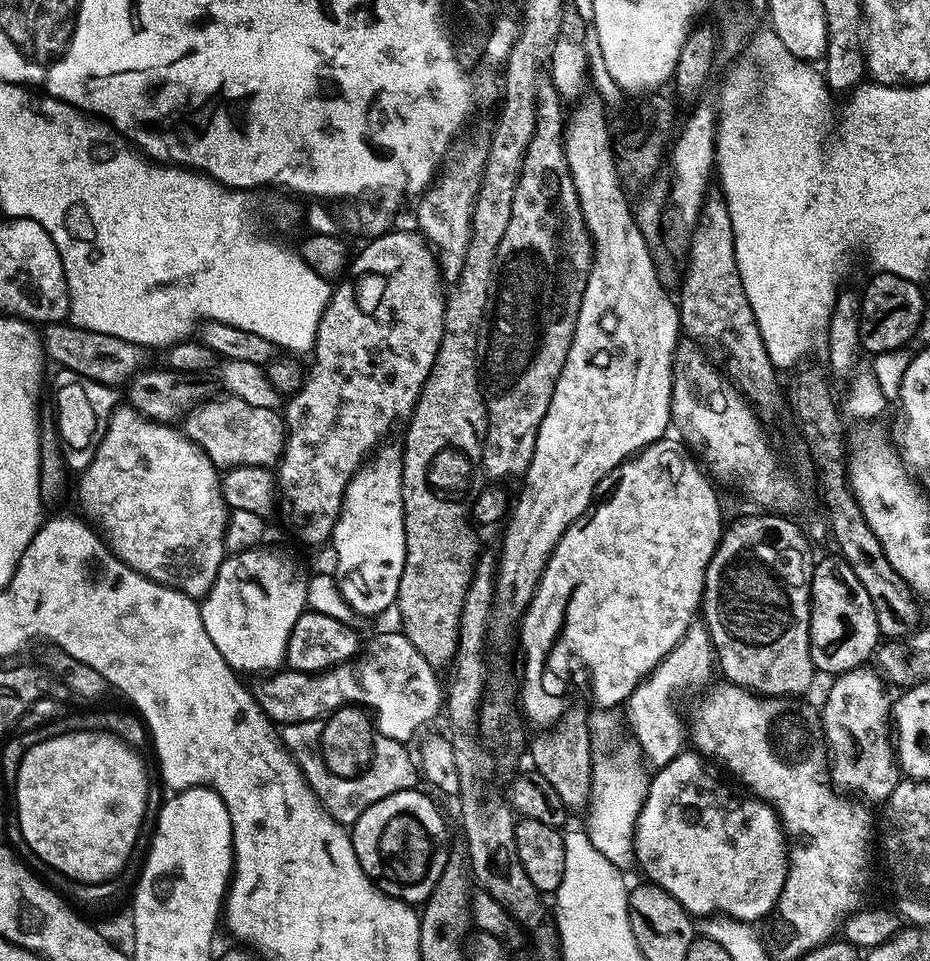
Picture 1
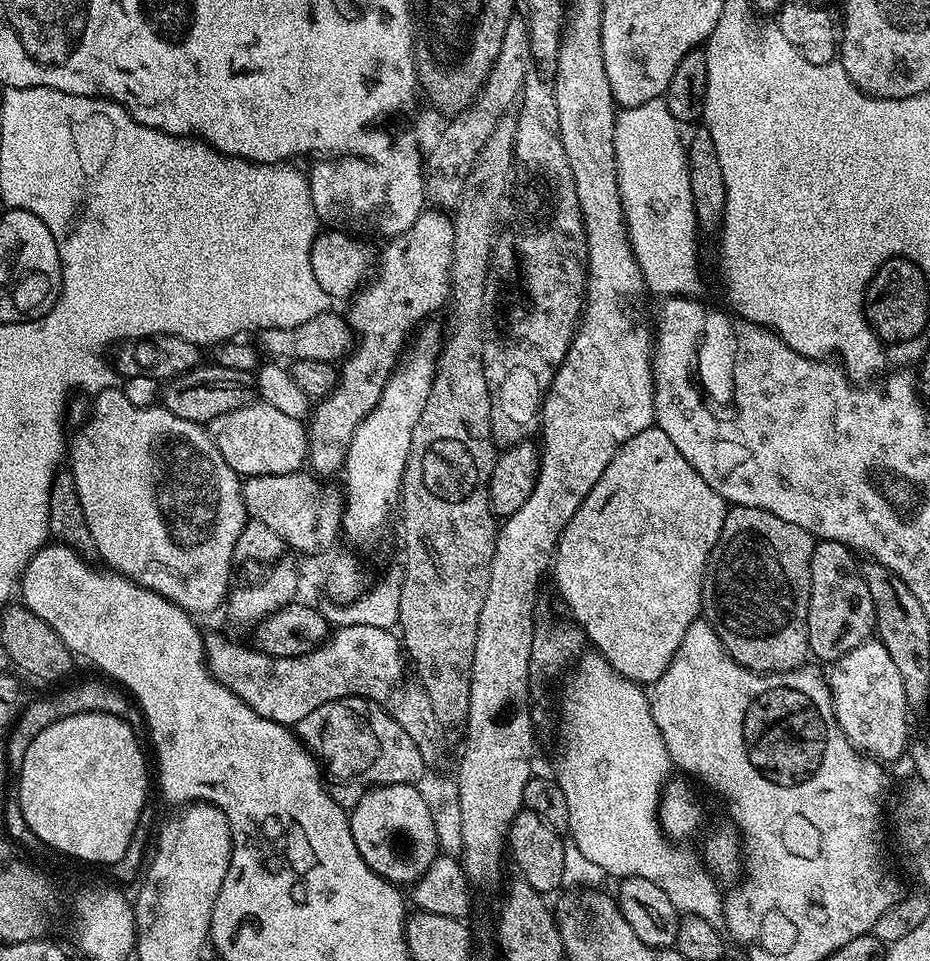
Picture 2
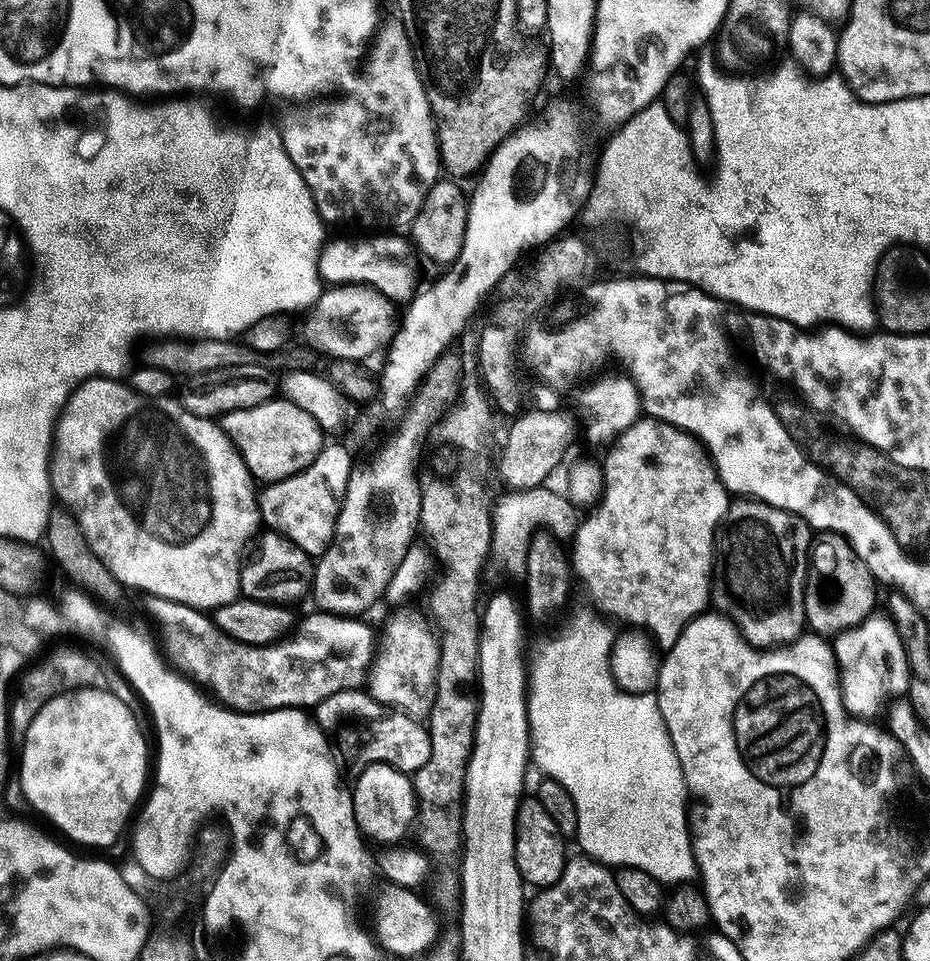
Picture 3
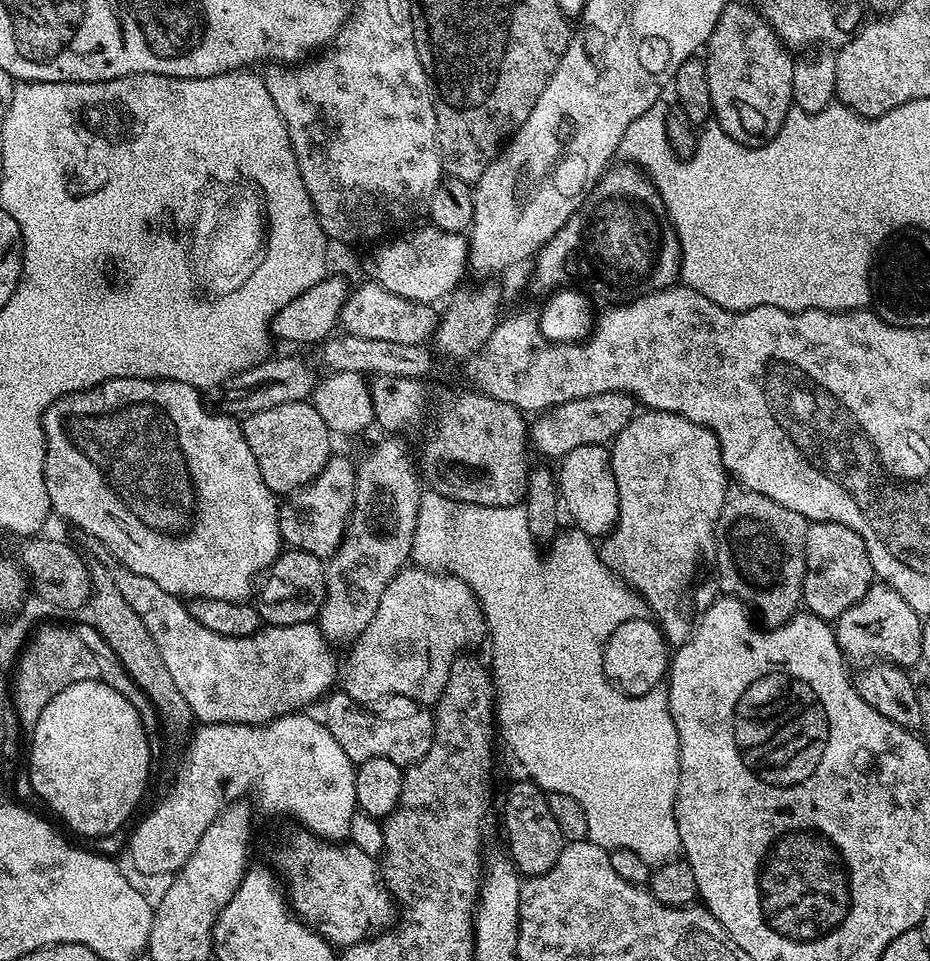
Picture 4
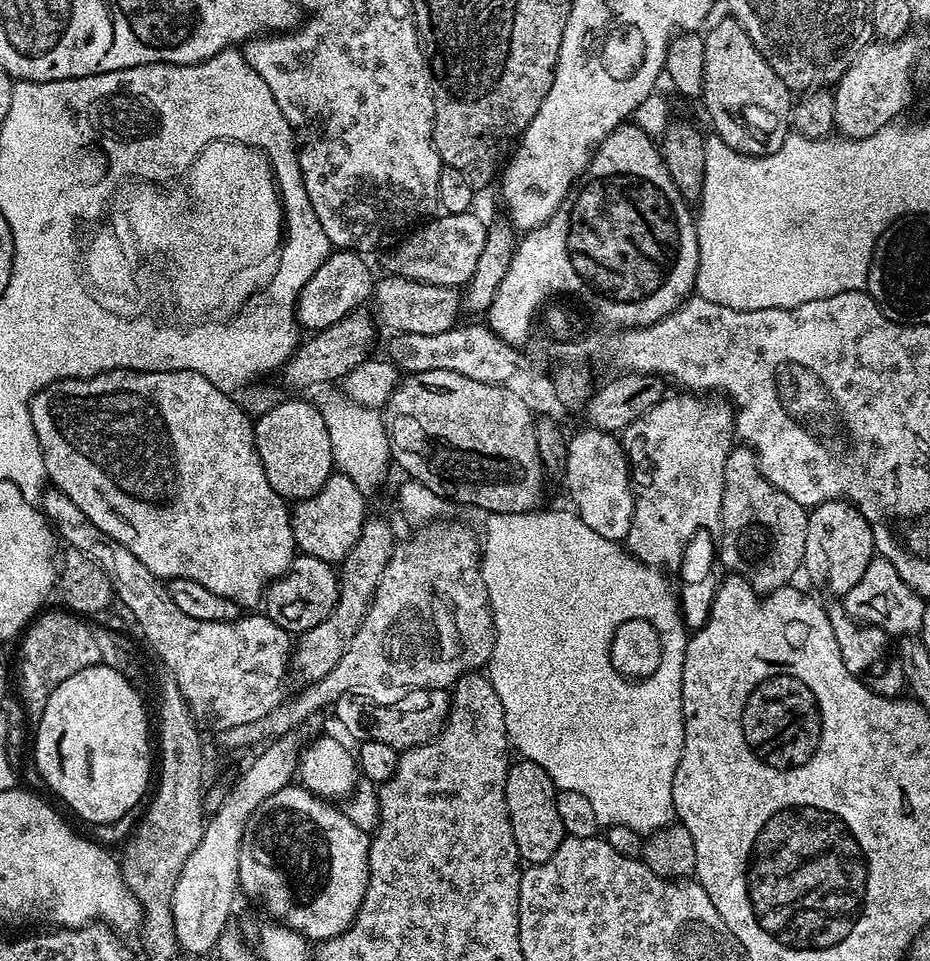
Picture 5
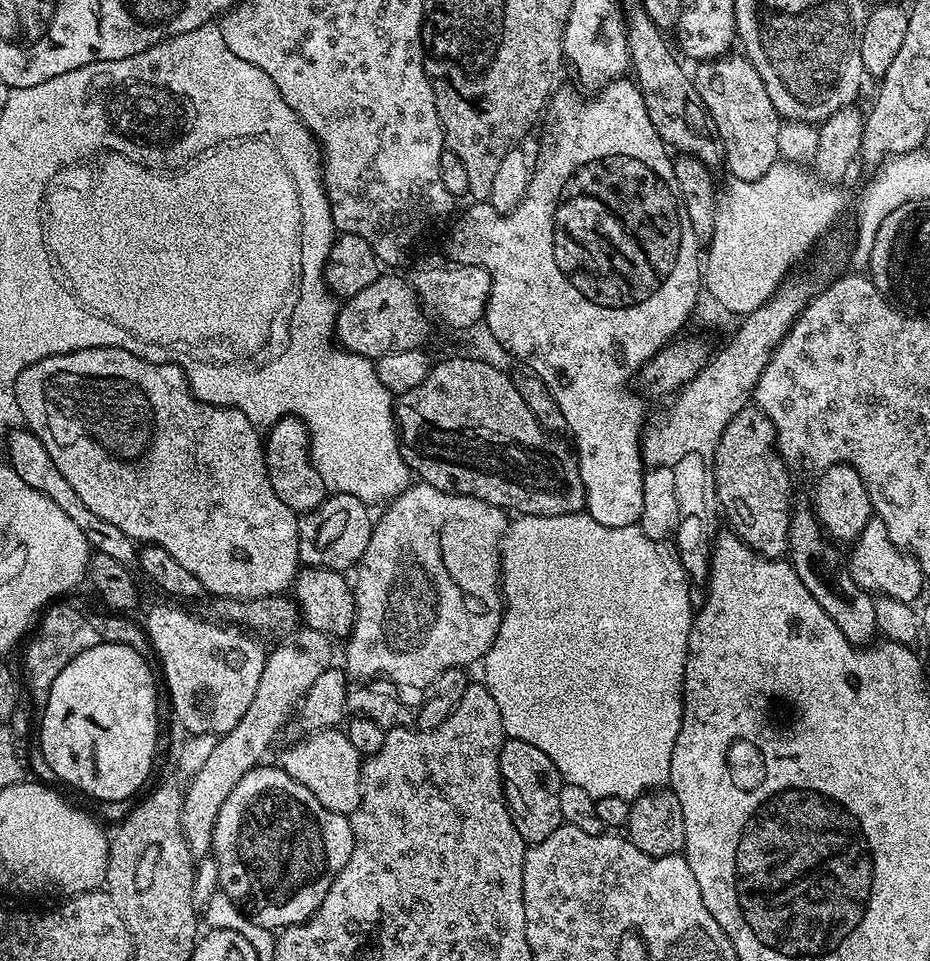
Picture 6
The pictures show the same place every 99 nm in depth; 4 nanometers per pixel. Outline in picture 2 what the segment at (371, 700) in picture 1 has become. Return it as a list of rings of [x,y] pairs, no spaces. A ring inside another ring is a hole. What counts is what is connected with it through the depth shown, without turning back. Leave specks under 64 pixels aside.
[[[346,626],[336,628],[313,652],[294,658],[267,656],[265,652],[255,647],[246,648],[242,644],[234,644],[216,632],[207,633],[204,636],[204,659],[208,661],[212,677],[222,682],[222,686],[226,686],[226,690],[234,693],[239,700],[246,702],[250,710],[254,710],[267,720],[285,726],[296,726],[300,721],[306,720],[314,710],[318,710],[318,706],[331,700],[363,696],[366,700],[384,702],[388,695],[391,697],[401,687],[400,679],[404,676],[406,653],[402,647],[401,637],[395,631],[378,626]]]

